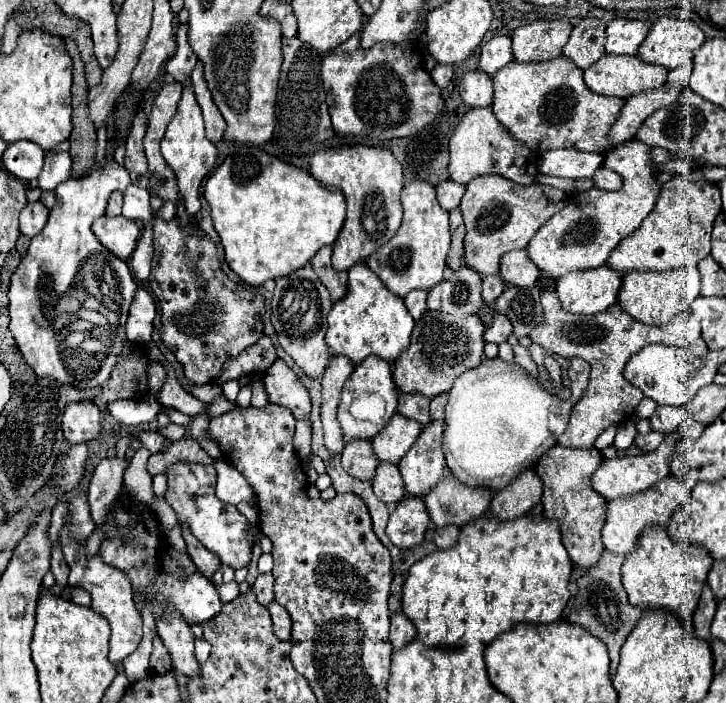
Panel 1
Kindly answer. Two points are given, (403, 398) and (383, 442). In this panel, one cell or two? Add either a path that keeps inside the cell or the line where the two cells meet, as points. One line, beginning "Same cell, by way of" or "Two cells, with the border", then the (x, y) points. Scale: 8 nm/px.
Two cells, with the border (397, 412), (400, 412), (402, 415), (404, 415), (404, 417), (416, 419), (416, 421), (418, 423), (421, 423), (423, 426)

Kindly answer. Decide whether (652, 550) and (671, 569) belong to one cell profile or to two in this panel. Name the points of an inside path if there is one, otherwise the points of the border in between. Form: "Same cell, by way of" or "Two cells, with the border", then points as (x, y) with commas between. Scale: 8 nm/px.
Same cell, by way of (659, 562)

